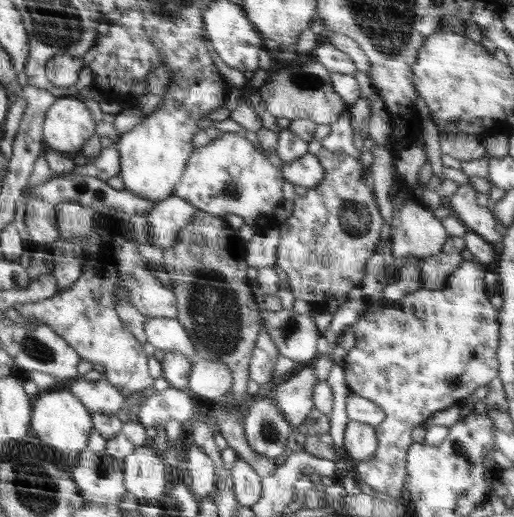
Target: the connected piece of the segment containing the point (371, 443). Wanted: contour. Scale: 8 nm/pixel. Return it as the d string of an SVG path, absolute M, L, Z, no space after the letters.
M349 420L346 423L343 446L344 452L361 461L368 460L377 447L377 432L372 425Z

